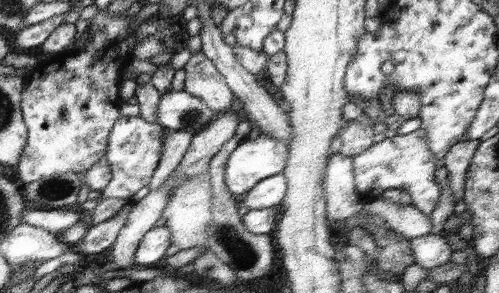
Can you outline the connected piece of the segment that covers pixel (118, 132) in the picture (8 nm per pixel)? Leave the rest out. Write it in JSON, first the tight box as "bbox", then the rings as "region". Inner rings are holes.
{"bbox":[102,116,165,200],"region":[[[123,116],[111,130],[110,146],[107,147],[107,163],[111,168],[112,180],[102,190],[103,198],[131,200],[143,186],[148,186],[163,154],[163,136],[165,131],[159,126],[145,125],[131,116]]]}

